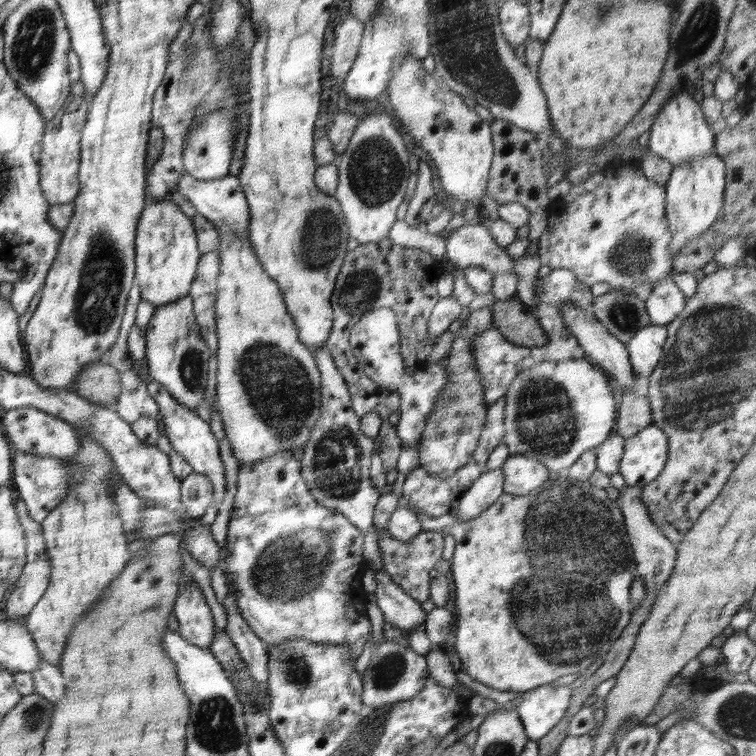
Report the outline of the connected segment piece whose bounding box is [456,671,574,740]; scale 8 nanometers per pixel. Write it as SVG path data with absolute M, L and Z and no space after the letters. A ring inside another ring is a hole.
M464 671L457 672L456 678L458 678L458 682L461 685L468 687L474 694L480 694L480 696L484 696L488 700L494 700L498 707L512 702L516 706L515 710L524 725L526 737L532 740L538 740L548 734L552 727L555 727L564 718L564 714L566 714L570 704L570 698L572 698L572 692L574 692L574 689L569 684L556 686L551 683L546 683L524 692L506 691L482 684L470 677L468 673L464 673Z

